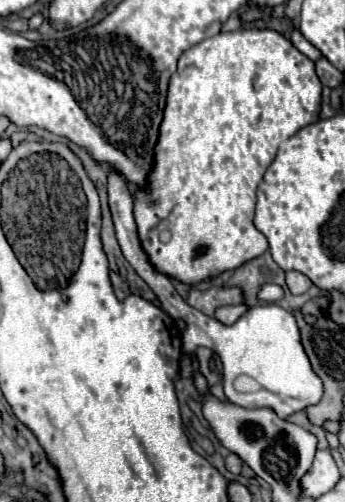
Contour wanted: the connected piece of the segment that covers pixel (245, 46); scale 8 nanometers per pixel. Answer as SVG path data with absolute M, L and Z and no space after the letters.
M241 29L241 31L231 31L231 33L219 33L215 37L209 37L179 57L177 71L171 75L169 89L167 89L167 101L163 109L163 121L159 125L159 139L155 143L155 153L153 153L153 167L147 175L147 185L143 189L133 191L133 215L137 223L137 233L143 251L147 253L151 265L159 269L159 273L177 279L185 285L197 285L201 281L211 281L217 275L225 271L235 271L251 257L259 257L267 251L267 239L261 231L255 229L253 225L253 215L255 215L255 203L257 203L257 185L263 179L269 163L273 161L277 153L277 137L279 135L293 135L301 127L315 123L319 119L319 103L321 103L321 81L315 73L315 65L309 57L299 53L289 39L279 35L277 31L269 29Z

